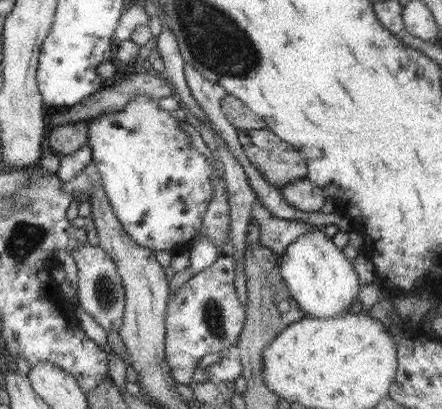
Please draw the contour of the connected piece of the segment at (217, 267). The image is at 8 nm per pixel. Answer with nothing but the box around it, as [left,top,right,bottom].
[165,254,246,385]

